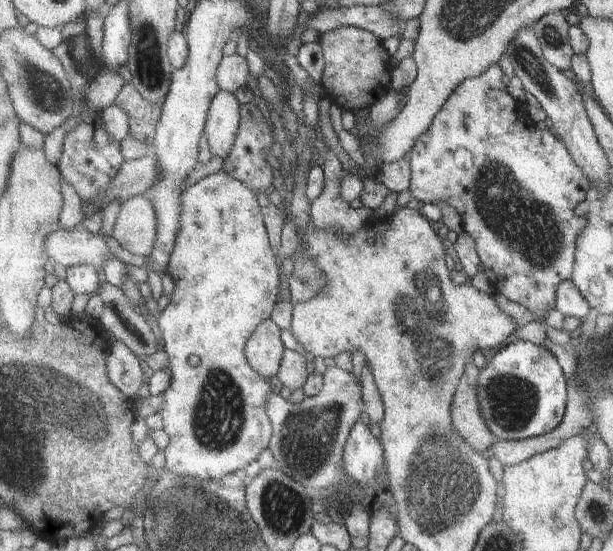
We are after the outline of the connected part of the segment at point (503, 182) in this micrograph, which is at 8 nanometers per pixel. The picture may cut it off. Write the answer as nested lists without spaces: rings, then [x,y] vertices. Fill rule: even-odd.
[[[492,64],[482,76],[474,76],[464,80],[454,92],[452,97],[447,101],[447,105],[440,110],[436,119],[432,122],[431,129],[425,133],[419,142],[414,146],[410,155],[407,157],[411,164],[411,186],[410,191],[412,198],[417,199],[422,204],[442,202],[456,209],[458,215],[462,218],[463,230],[470,234],[476,242],[476,250],[482,265],[484,273],[494,291],[500,292],[513,302],[522,304],[524,308],[528,308],[534,316],[535,322],[543,322],[544,316],[548,310],[553,310],[555,306],[556,286],[560,282],[571,278],[572,266],[575,266],[575,241],[576,236],[580,234],[580,230],[586,226],[587,219],[577,213],[577,207],[582,200],[587,197],[589,188],[588,178],[584,176],[584,172],[576,166],[576,162],[572,159],[571,152],[567,151],[564,144],[555,137],[547,128],[538,130],[535,128],[533,121],[525,112],[525,102],[520,102],[516,98],[512,98],[506,90],[506,84],[502,82],[502,68],[500,64]]]

